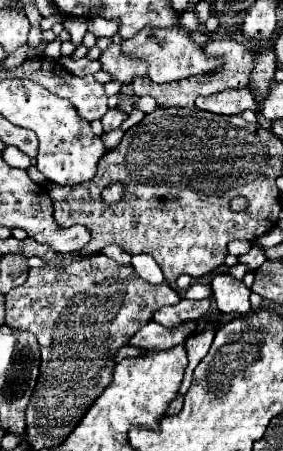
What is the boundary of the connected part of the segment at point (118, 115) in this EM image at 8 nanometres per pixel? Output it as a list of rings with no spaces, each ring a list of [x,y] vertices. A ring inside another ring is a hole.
[[[109,109],[109,111],[103,115],[103,119],[101,119],[103,129],[105,129],[105,131],[119,129],[121,123],[123,123],[127,117],[129,117],[129,113],[123,113],[123,111],[119,111],[119,109]]]

